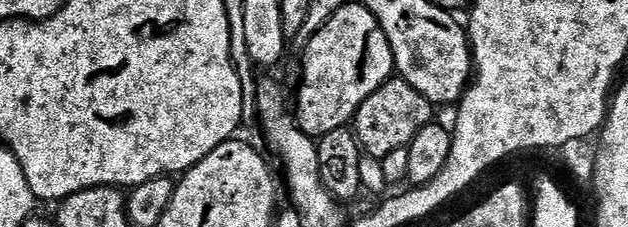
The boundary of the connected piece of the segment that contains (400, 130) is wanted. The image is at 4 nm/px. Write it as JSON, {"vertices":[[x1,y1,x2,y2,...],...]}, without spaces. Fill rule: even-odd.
{"vertices":[[390,79,383,83,383,87,379,87,379,91,363,99,359,111,353,116,351,128,356,133,362,150,368,156,380,159,391,155,391,151,408,149,415,135,419,135,423,127,434,124,433,111,435,105,425,99,419,91,415,91,410,83]]}

